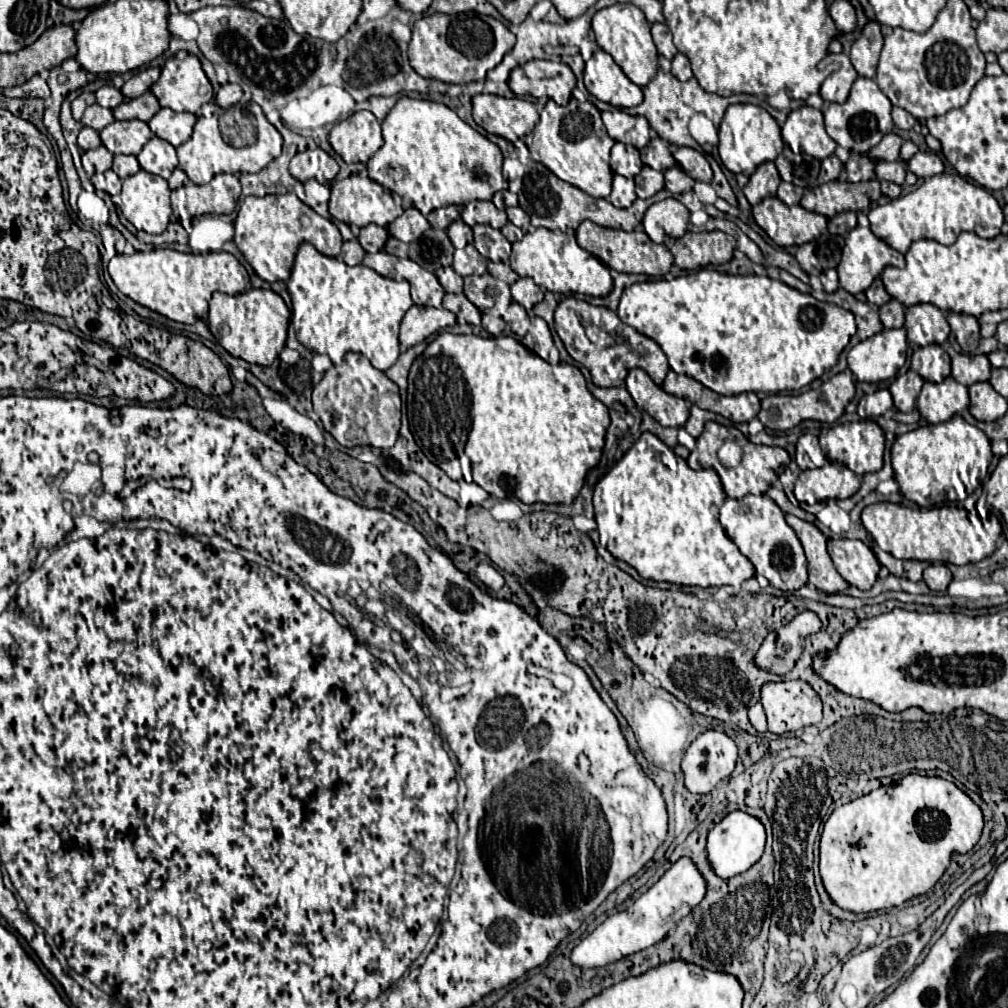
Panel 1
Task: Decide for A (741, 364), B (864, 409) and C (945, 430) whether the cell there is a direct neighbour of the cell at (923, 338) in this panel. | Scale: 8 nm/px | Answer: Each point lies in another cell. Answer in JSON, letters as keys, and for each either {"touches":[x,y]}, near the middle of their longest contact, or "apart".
{"A":"apart","B":"apart","C":"apart"}

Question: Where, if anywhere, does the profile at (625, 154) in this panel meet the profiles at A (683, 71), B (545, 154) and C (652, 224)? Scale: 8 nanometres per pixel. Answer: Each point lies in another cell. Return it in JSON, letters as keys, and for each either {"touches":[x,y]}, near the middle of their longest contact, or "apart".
{"A":"apart","B":{"touches":[610,158]},"C":"apart"}

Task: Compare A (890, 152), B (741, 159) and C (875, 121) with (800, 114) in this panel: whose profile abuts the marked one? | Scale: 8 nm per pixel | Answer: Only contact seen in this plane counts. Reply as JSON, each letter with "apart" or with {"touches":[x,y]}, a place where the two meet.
{"A":"apart","B":{"touches":[781,135]},"C":{"touches":[826,130]}}

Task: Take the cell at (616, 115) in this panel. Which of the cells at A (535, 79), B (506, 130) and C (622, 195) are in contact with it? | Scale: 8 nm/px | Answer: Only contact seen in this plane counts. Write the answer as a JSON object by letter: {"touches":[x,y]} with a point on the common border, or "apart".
{"A":"apart","B":"apart","C":"apart"}

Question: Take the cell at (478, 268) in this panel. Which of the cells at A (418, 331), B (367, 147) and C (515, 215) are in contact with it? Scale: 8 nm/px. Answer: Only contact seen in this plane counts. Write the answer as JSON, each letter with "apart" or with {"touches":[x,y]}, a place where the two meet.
{"A":"apart","B":"apart","C":"apart"}

